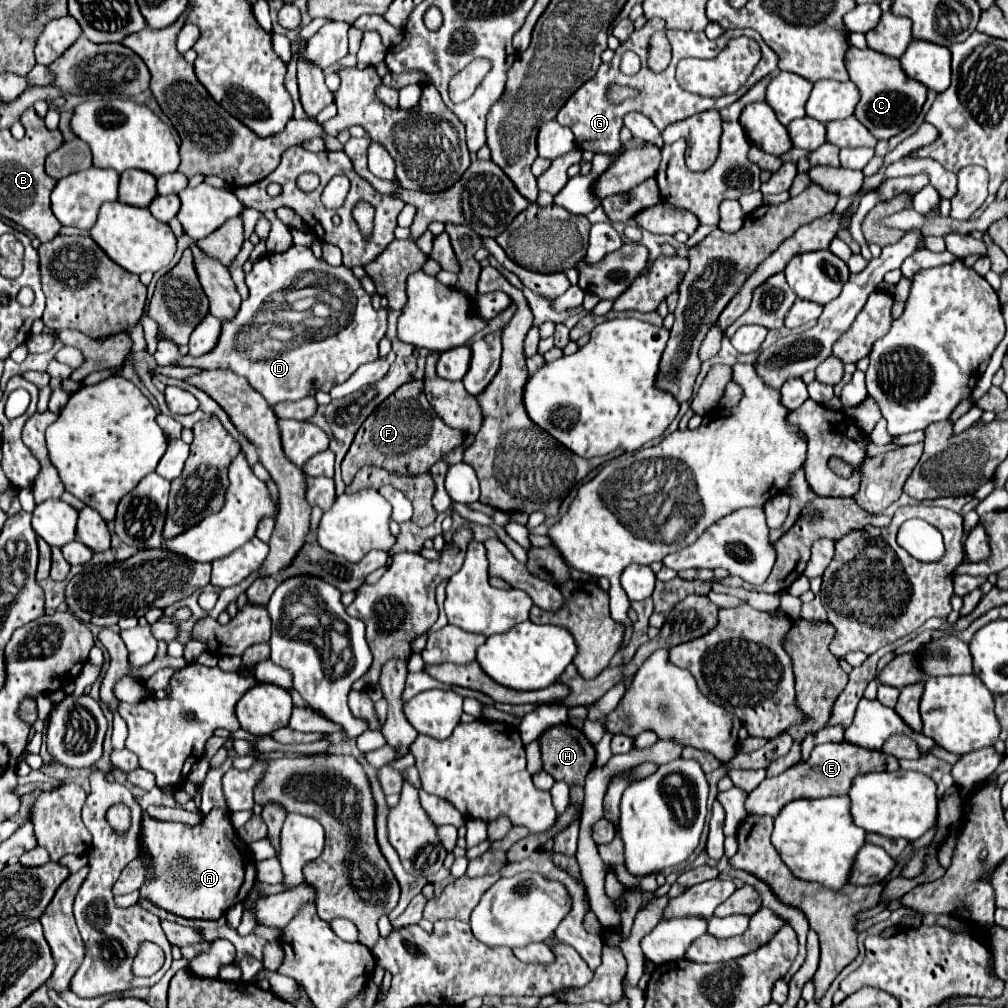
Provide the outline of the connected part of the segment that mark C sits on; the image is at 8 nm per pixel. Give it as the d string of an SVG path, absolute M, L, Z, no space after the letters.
M849 47L845 55L845 65L847 65L851 81L861 91L861 101L857 103L855 117L877 139L891 139L893 135L899 135L901 131L905 131L917 119L927 99L927 87L903 75L903 67L899 65L899 59L881 55L879 51L873 51L873 49Z

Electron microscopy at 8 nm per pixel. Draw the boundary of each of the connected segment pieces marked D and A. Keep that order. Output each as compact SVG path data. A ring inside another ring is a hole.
M291 245L283 253L271 253L261 257L245 279L249 287L249 297L241 303L239 313L233 321L223 321L223 331L219 345L203 357L183 357L177 365L199 367L199 369L231 369L243 375L273 407L281 401L299 401L313 395L315 389L329 393L333 385L347 381L363 363L375 361L379 357L379 341L387 331L387 309L375 311L371 297L365 293L357 277L347 267L331 267L325 259L317 259L309 247ZM289 293L307 293L317 301L327 299L331 307L329 317L315 317L311 309L295 311L289 303Z
M213 809L197 827L155 821L143 815L141 843L147 867L151 861L155 869L155 881L147 881L141 887L141 897L181 917L219 919L229 907L245 901L257 881L253 853L237 837L229 813L221 809Z

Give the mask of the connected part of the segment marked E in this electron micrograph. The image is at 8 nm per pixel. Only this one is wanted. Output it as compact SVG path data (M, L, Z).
M841 741L841 743L825 743L813 747L807 761L799 761L787 771L783 771L777 777L767 777L759 783L757 789L753 789L745 801L747 813L757 815L771 815L777 817L783 805L795 801L795 799L819 799L819 797L831 797L831 795L849 795L851 781L857 775L869 773L869 771L897 771L899 759L893 755L887 755L883 751L871 751L863 749L859 745Z

